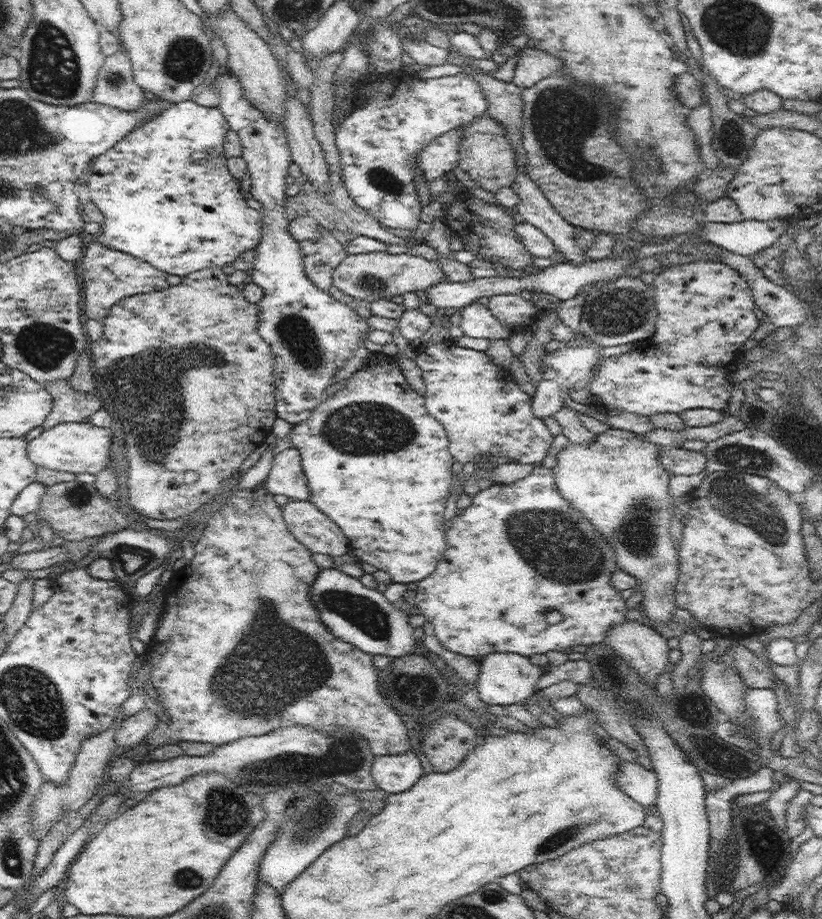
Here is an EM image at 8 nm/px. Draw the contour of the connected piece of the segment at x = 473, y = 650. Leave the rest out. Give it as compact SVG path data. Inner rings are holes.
M541 462L536 463L534 470L526 478L508 485L493 483L487 490L482 490L473 497L472 504L451 519L452 526L445 532L444 558L438 562L430 576L417 582L418 588L409 597L420 609L420 614L425 620L433 624L440 645L452 652L478 658L489 655L491 652L515 652L529 657L531 654L545 654L550 650L563 651L578 645L588 647L592 644L605 643L608 631L627 620L626 599L622 597L621 591L611 585L612 575L619 569L614 549L580 511L570 508L570 504L560 496L553 468L546 468Z

